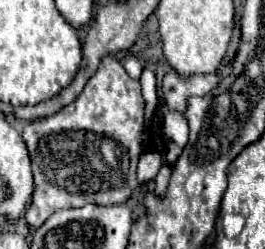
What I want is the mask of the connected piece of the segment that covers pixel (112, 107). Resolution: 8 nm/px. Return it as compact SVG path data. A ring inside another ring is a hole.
M104 56L96 74L88 80L82 94L60 112L36 118L26 124L22 138L28 146L32 158L32 174L34 174L34 194L24 212L24 220L32 228L40 228L50 214L62 208L78 208L86 204L114 206L122 204L130 198L132 190L138 186L136 180L136 164L142 152L154 148L154 140L148 134L144 124L144 98L140 92L138 80L132 80L122 64L114 56Z

